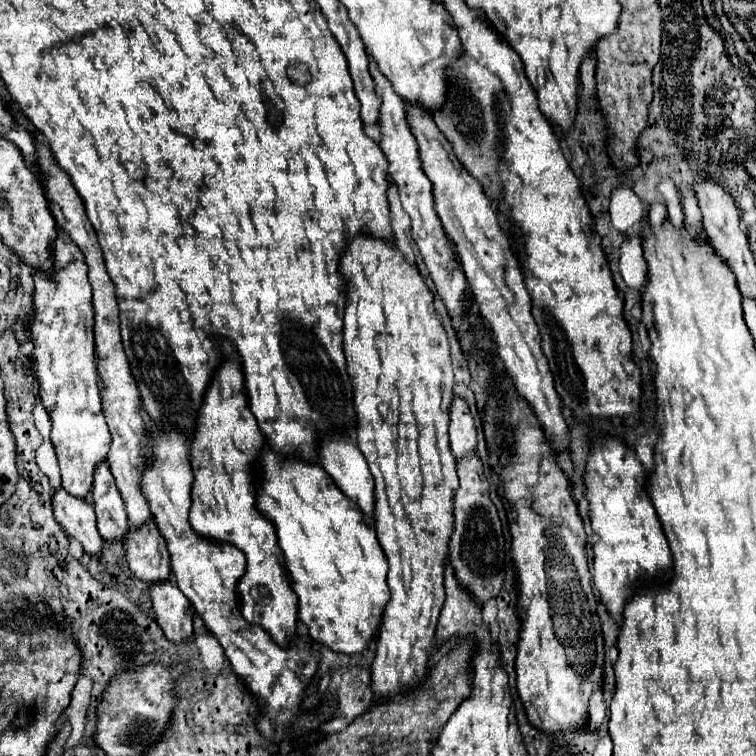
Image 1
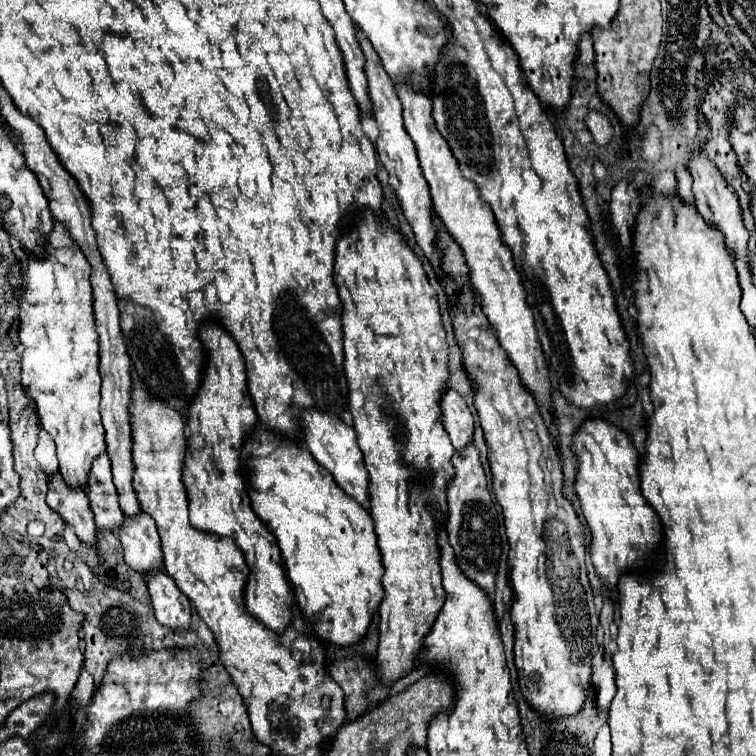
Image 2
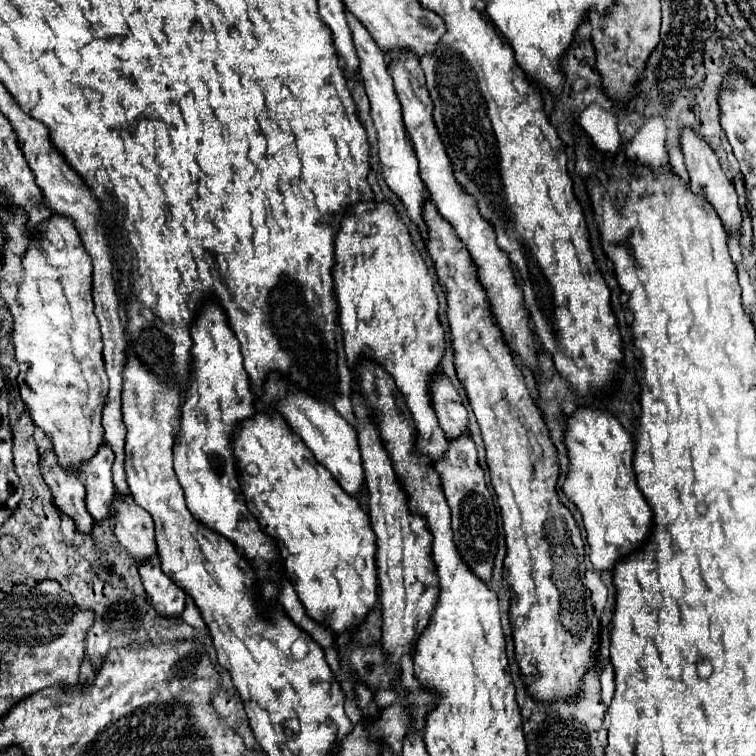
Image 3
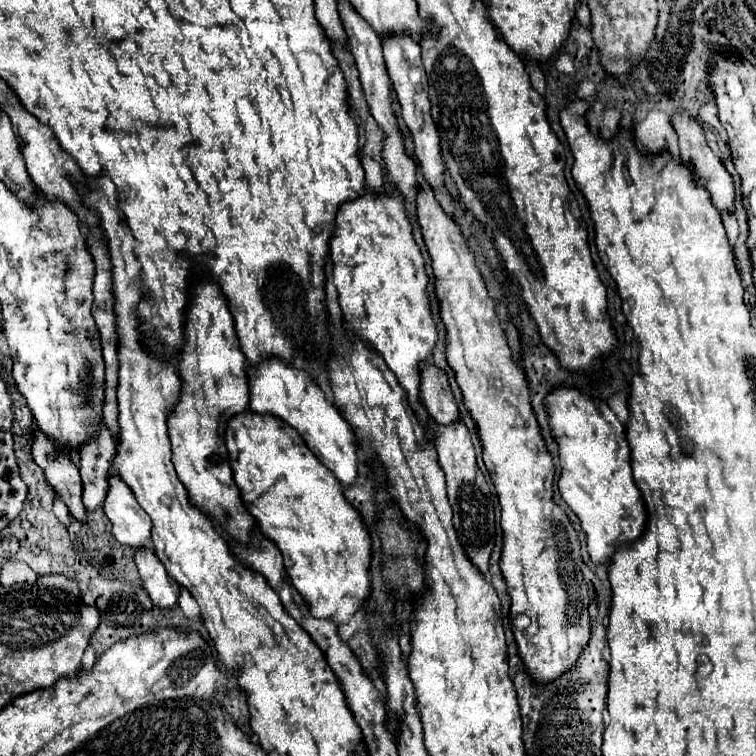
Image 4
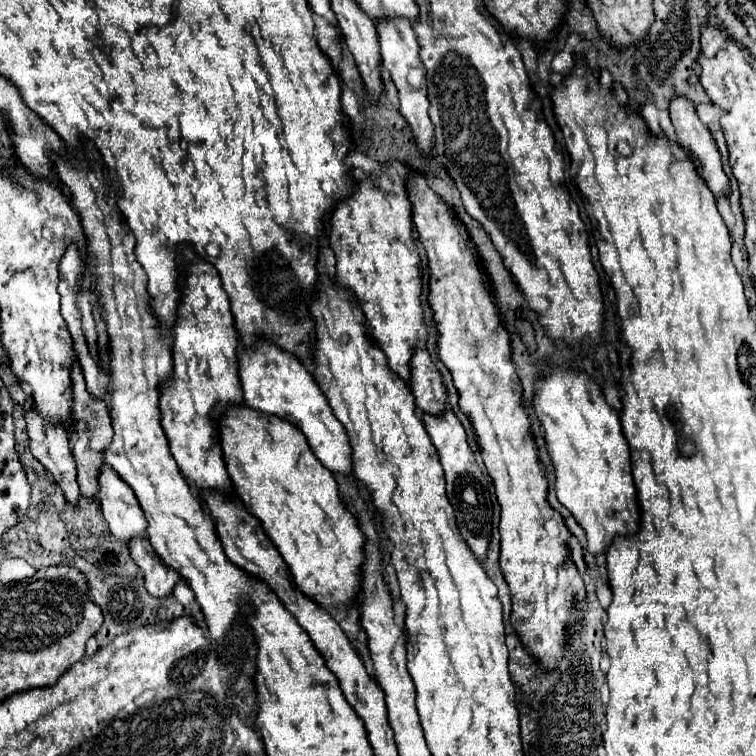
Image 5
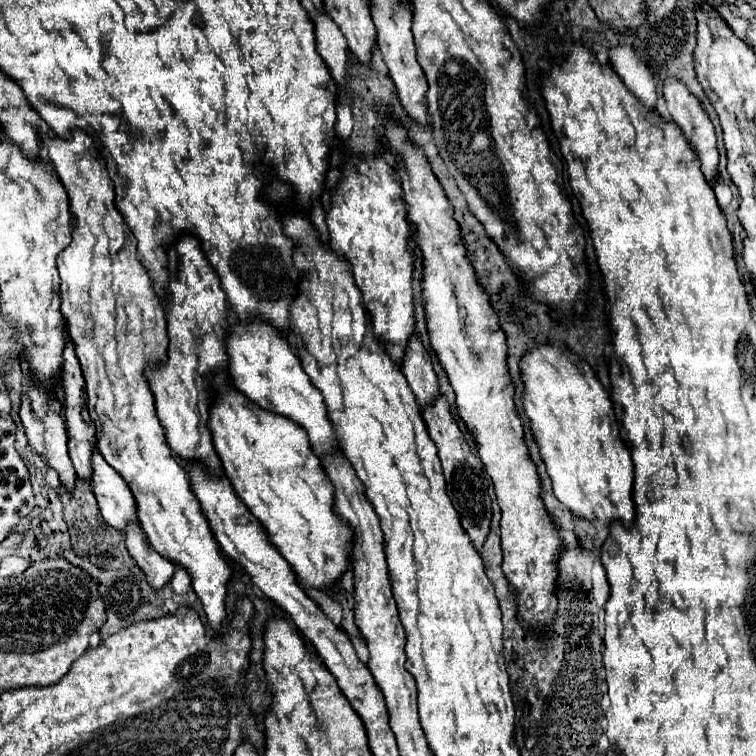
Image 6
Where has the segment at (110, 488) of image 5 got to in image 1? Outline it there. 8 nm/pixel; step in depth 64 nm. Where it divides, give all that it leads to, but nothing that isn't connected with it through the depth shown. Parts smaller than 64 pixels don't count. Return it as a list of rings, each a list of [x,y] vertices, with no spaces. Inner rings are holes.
[[[152,520],[142,524],[140,528],[130,528],[128,536],[124,536],[122,542],[126,548],[128,568],[134,576],[148,584],[170,578],[170,558],[166,542]]]

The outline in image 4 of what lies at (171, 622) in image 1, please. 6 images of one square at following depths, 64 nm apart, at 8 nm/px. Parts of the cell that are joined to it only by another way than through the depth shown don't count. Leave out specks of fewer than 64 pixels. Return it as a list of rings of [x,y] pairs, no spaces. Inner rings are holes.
[[[144,548],[144,552],[134,552],[138,572],[144,582],[144,590],[158,608],[174,608],[178,604],[180,586],[168,576],[164,564],[156,558],[154,550]]]

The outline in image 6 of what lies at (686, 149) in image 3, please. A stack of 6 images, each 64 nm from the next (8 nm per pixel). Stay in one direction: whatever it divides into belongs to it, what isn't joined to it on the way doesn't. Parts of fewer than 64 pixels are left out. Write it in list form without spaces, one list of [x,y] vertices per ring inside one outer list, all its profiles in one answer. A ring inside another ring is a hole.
[[[664,80],[664,98],[672,120],[682,128],[688,144],[696,150],[702,162],[702,172],[710,182],[718,170],[718,150],[714,124],[704,112],[700,100],[678,80]]]

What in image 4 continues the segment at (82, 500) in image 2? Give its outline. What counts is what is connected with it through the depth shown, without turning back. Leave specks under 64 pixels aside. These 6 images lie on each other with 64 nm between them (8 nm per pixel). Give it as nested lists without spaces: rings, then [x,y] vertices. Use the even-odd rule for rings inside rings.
[[[34,430],[32,458],[44,470],[46,480],[54,486],[54,490],[60,492],[70,514],[76,520],[84,522],[86,508],[82,504],[82,480],[76,464],[70,460],[70,454],[64,452],[64,448],[56,448],[56,444],[52,444],[52,440],[44,436],[44,432]]]

